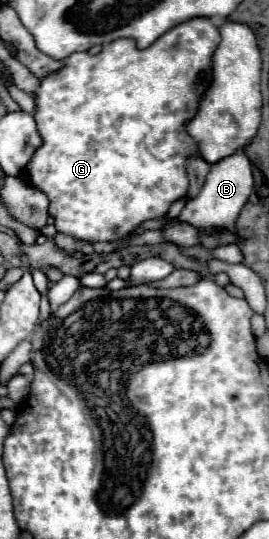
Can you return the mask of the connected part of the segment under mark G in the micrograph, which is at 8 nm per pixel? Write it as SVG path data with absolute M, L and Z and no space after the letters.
M190 18L190 20L170 28L152 46L148 46L144 50L140 50L132 38L118 38L118 40L110 42L108 46L104 46L102 52L98 52L94 56L88 52L78 52L74 56L68 56L66 60L62 60L62 68L54 76L44 76L40 80L40 88L36 92L36 124L38 124L38 132L40 132L44 144L42 144L42 148L38 148L38 152L26 166L26 172L32 176L34 188L46 192L46 196L50 198L50 214L56 218L54 224L56 224L58 232L64 232L78 240L88 240L88 242L118 240L124 234L132 232L142 222L152 220L152 218L162 218L168 212L172 202L186 196L188 180L186 180L184 164L186 164L186 156L194 156L194 152L198 152L198 148L192 142L192 138L186 134L184 124L194 118L196 106L198 106L202 94L206 92L206 88L210 86L212 54L218 44L220 44L220 32L212 24L210 18Z

